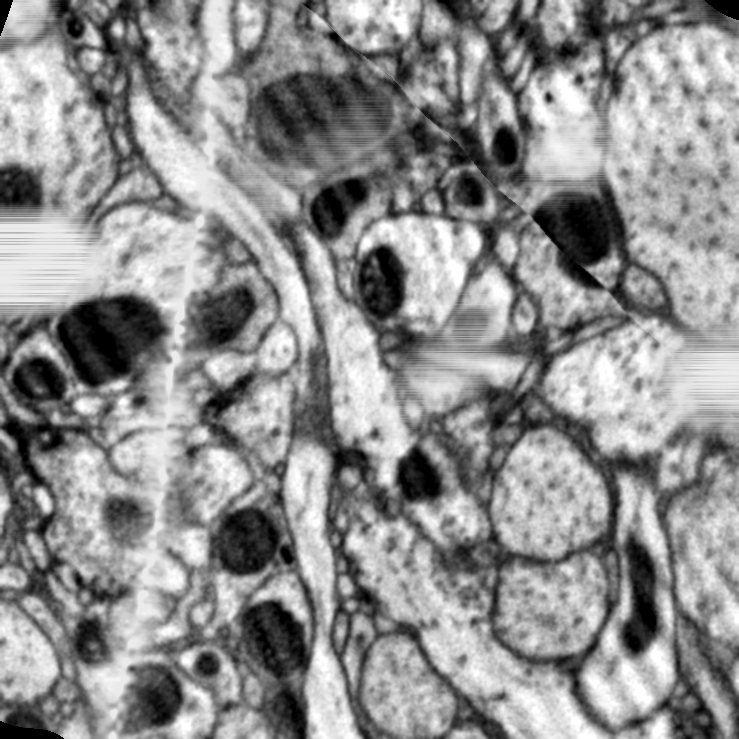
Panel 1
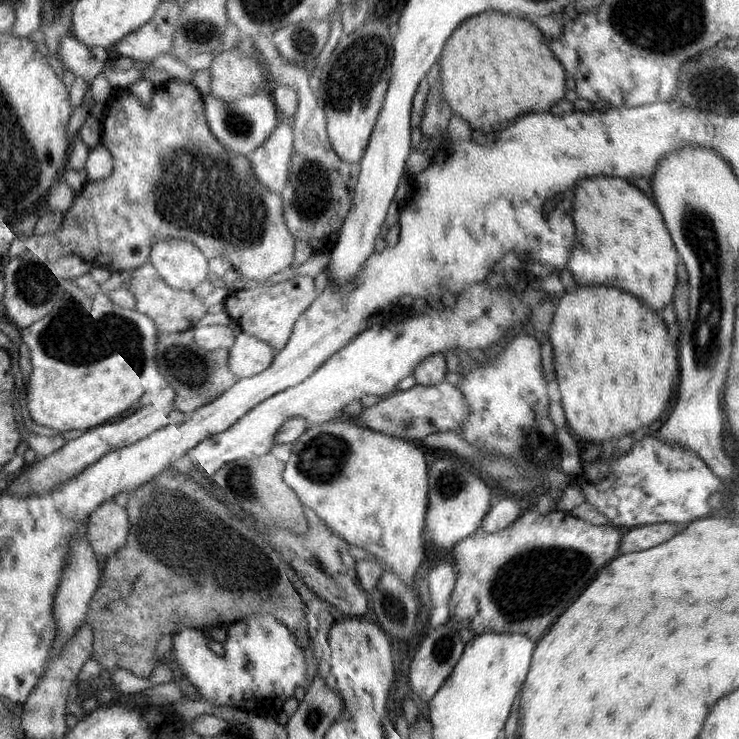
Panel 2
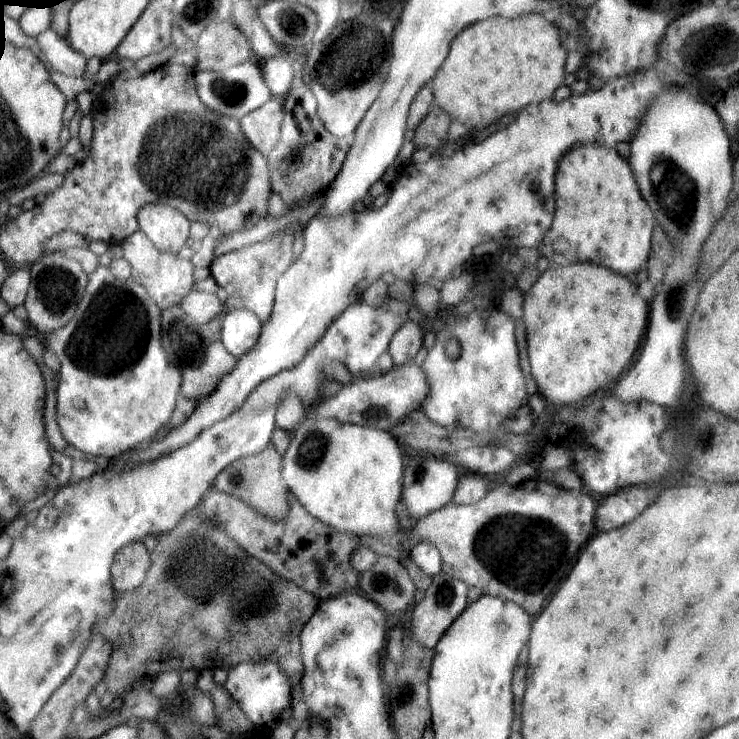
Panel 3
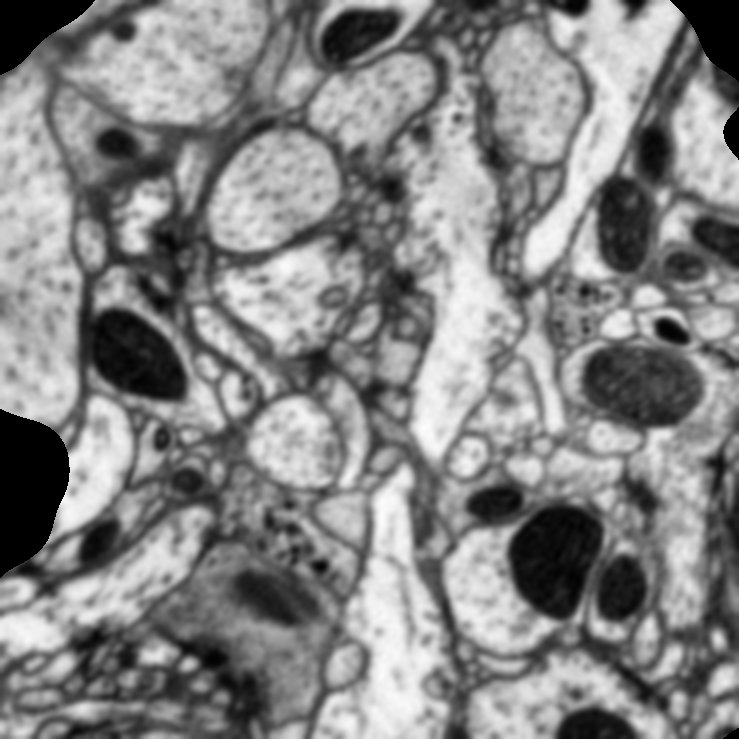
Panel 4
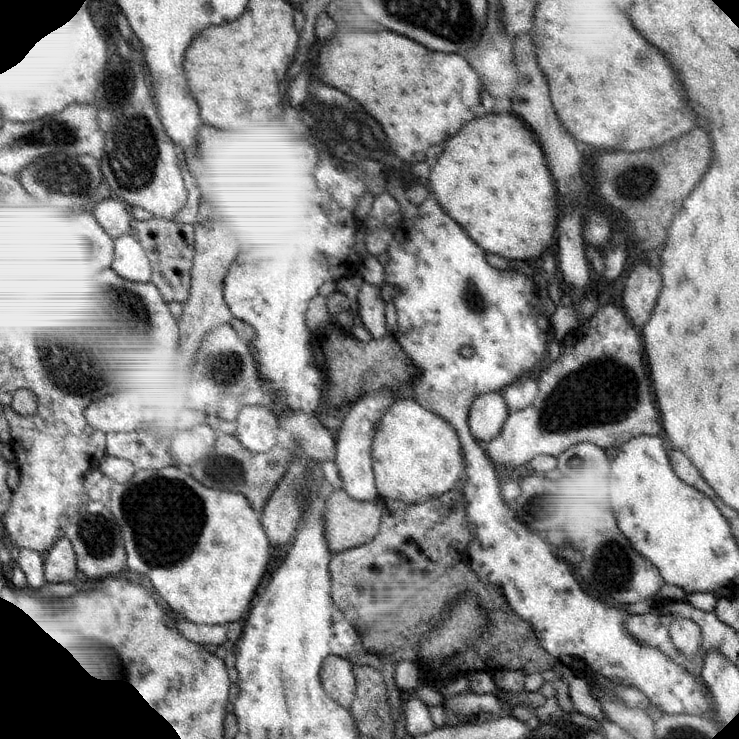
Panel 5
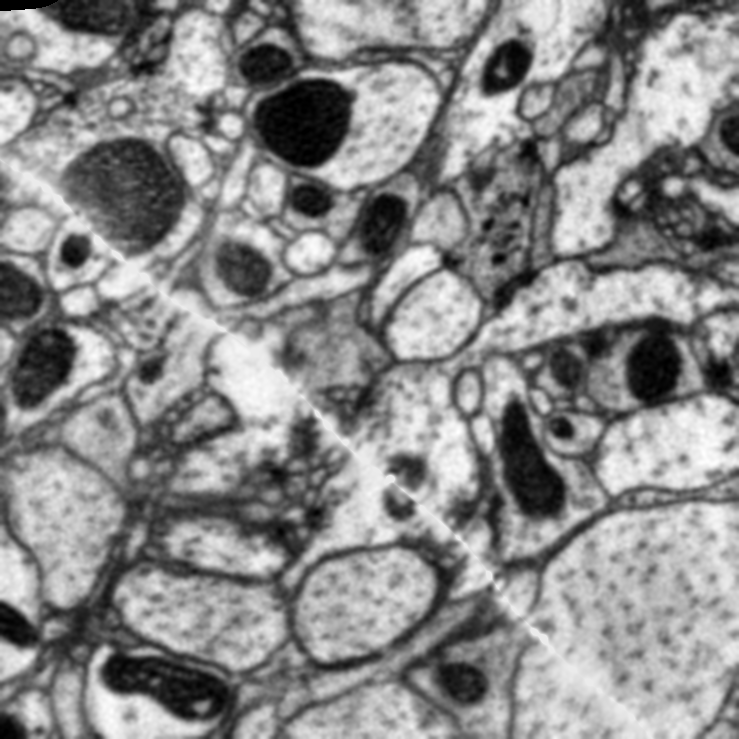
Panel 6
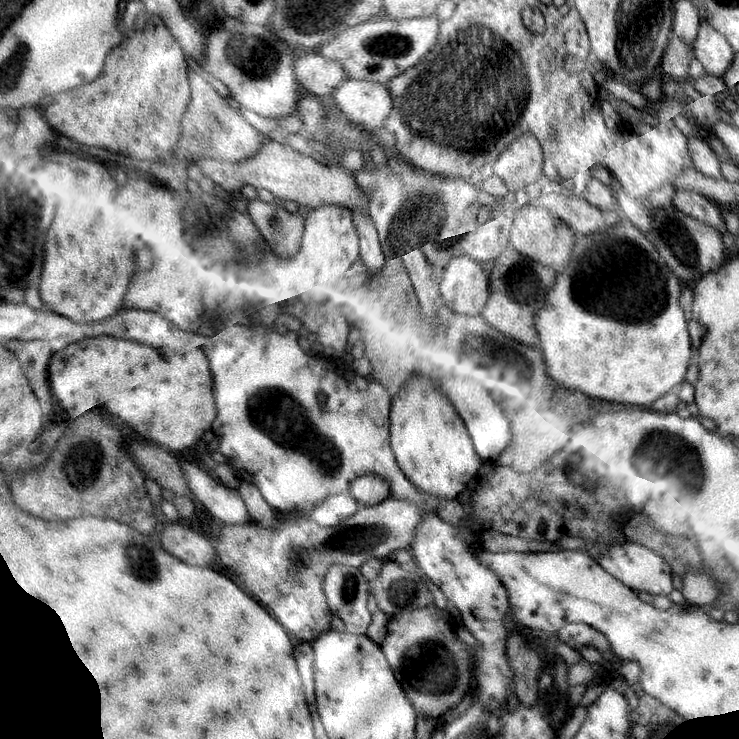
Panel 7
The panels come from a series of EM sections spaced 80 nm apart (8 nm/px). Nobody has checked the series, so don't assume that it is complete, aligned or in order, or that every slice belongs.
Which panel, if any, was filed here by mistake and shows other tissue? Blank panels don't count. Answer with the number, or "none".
none

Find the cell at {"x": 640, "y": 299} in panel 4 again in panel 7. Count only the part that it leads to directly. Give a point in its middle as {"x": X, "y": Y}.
{"x": 320, "y": 74}

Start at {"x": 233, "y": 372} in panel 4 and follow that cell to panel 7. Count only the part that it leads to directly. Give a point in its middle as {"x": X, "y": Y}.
{"x": 370, "y": 490}

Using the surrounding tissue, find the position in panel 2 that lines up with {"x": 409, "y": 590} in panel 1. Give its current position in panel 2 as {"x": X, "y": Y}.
{"x": 478, "y": 187}

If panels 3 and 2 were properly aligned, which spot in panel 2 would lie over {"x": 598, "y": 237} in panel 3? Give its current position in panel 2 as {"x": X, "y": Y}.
{"x": 621, "y": 261}

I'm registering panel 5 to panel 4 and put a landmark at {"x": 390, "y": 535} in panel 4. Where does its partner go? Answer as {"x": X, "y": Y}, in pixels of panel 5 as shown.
{"x": 314, "y": 530}

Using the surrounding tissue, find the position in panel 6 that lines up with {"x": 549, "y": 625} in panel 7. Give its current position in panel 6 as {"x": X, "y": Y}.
{"x": 618, "y": 228}

